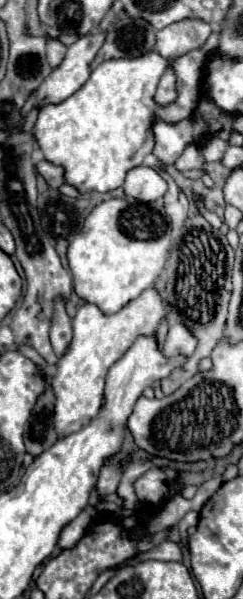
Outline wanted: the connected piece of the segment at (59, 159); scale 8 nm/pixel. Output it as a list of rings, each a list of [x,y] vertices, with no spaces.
[[[213,32],[205,45],[201,49],[195,49],[193,53],[185,53],[181,55],[173,67],[177,73],[177,103],[171,107],[161,109],[155,101],[155,89],[157,83],[161,79],[161,75],[165,73],[165,67],[169,65],[167,59],[163,59],[159,53],[149,51],[143,57],[135,57],[135,59],[109,59],[103,61],[101,65],[97,65],[97,69],[91,73],[89,81],[77,91],[73,93],[69,99],[65,99],[59,105],[47,105],[39,111],[37,123],[33,127],[33,137],[39,143],[39,149],[43,151],[43,157],[47,161],[53,161],[53,165],[61,165],[65,169],[65,183],[75,187],[79,193],[87,193],[87,191],[113,191],[117,187],[123,185],[125,173],[137,165],[143,163],[145,155],[153,151],[153,133],[151,133],[151,123],[157,117],[163,117],[171,123],[181,121],[185,117],[189,117],[193,113],[193,107],[197,107],[199,103],[199,75],[203,69],[203,61],[218,43],[219,32]]]

